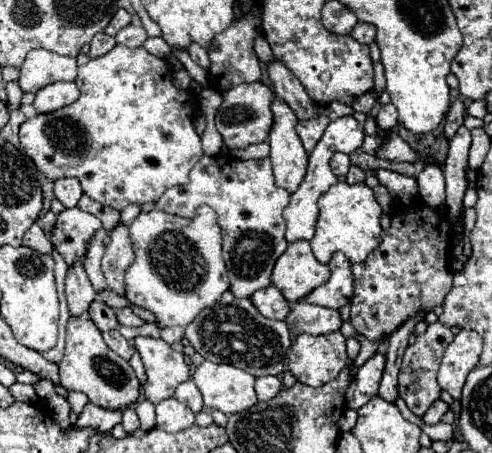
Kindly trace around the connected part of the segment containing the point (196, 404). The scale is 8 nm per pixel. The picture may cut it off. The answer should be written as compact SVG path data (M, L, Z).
M189 379L189 381L183 381L177 389L175 389L175 399L185 403L193 413L199 413L203 409L203 397L201 397L201 391L197 389L197 385Z

